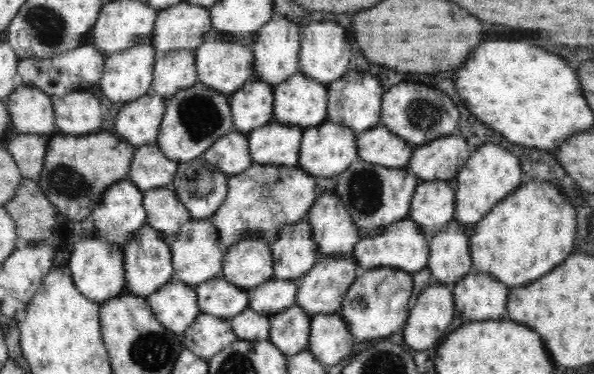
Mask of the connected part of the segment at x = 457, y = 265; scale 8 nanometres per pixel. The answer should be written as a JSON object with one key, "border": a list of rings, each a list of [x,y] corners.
{"border":[[[458,220],[447,223],[444,231],[438,233],[429,242],[429,257],[427,267],[431,271],[432,282],[446,284],[449,287],[472,272],[472,258],[468,247],[469,232]]]}

